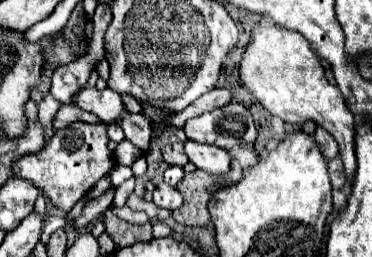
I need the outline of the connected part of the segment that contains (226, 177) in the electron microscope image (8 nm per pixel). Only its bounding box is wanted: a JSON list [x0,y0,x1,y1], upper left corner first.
[173,160,243,226]

